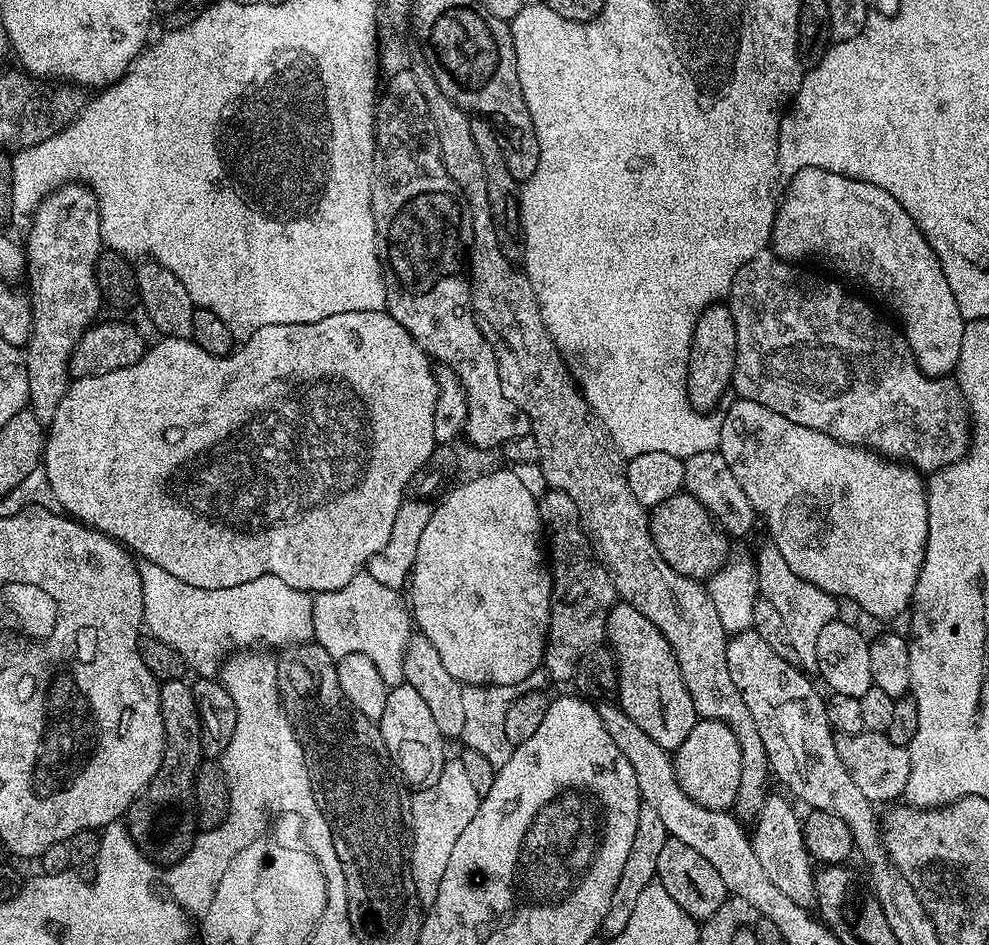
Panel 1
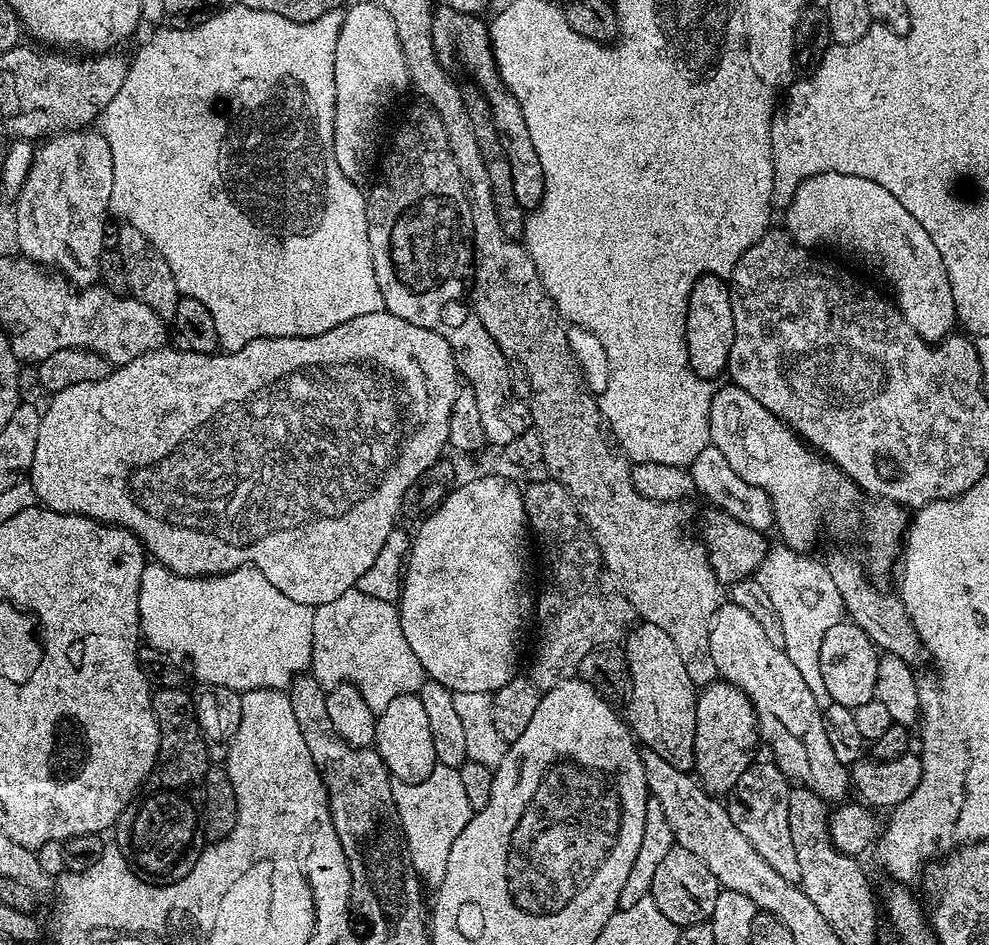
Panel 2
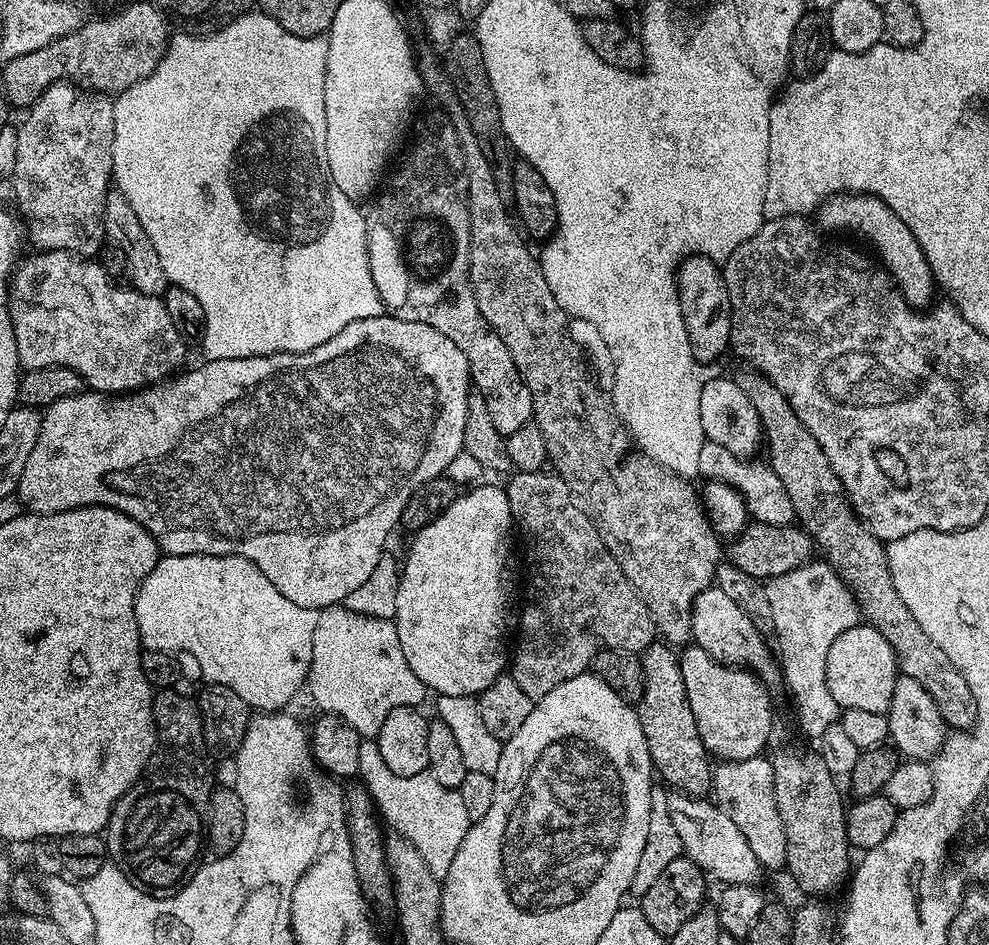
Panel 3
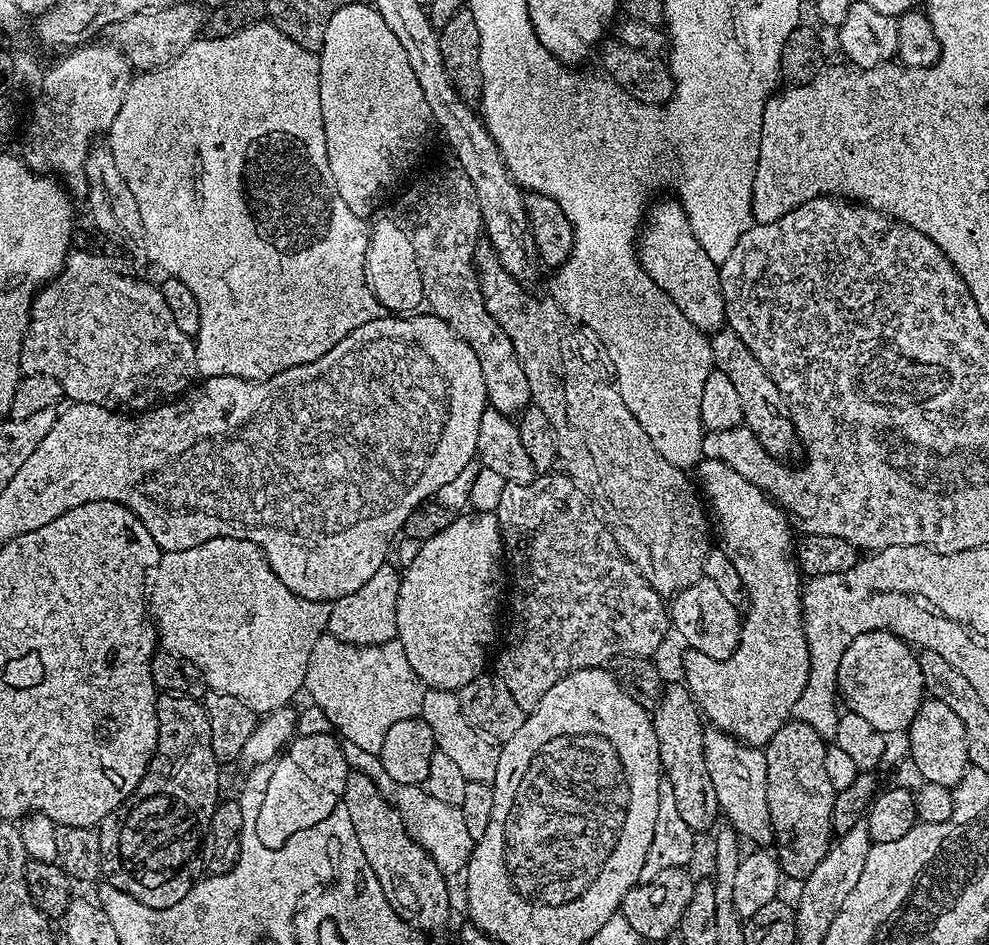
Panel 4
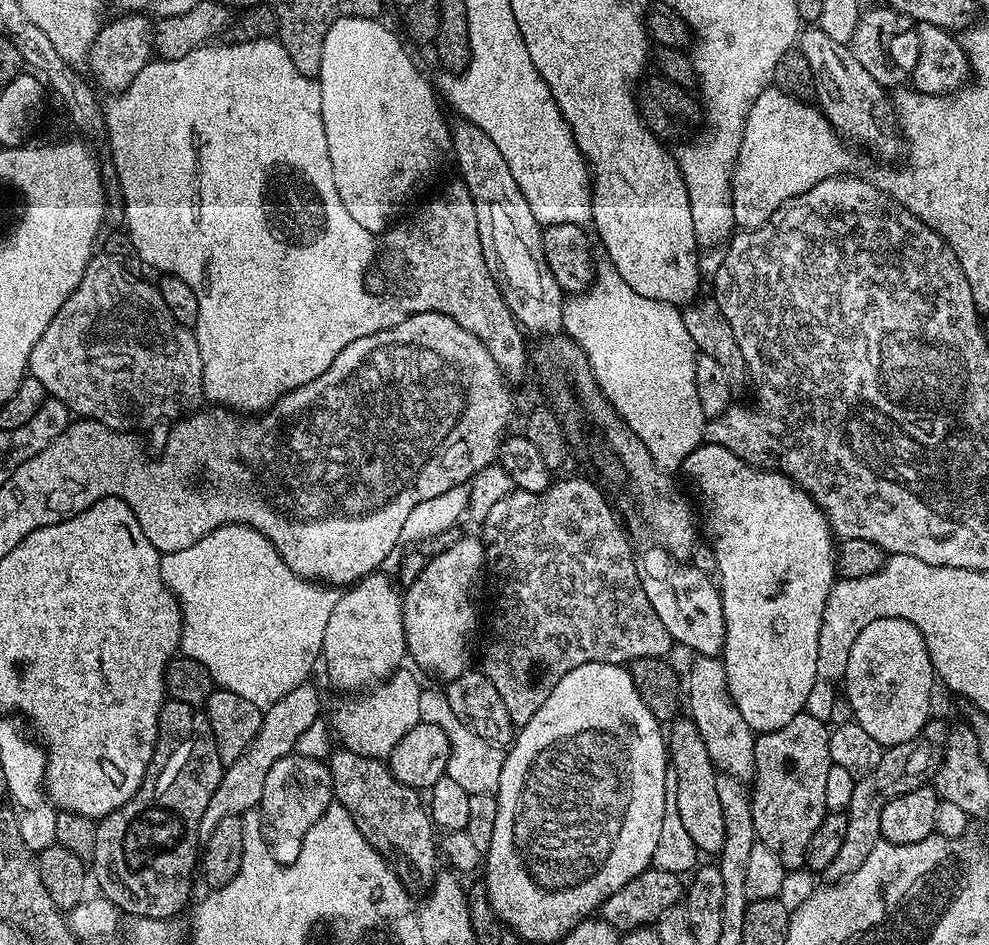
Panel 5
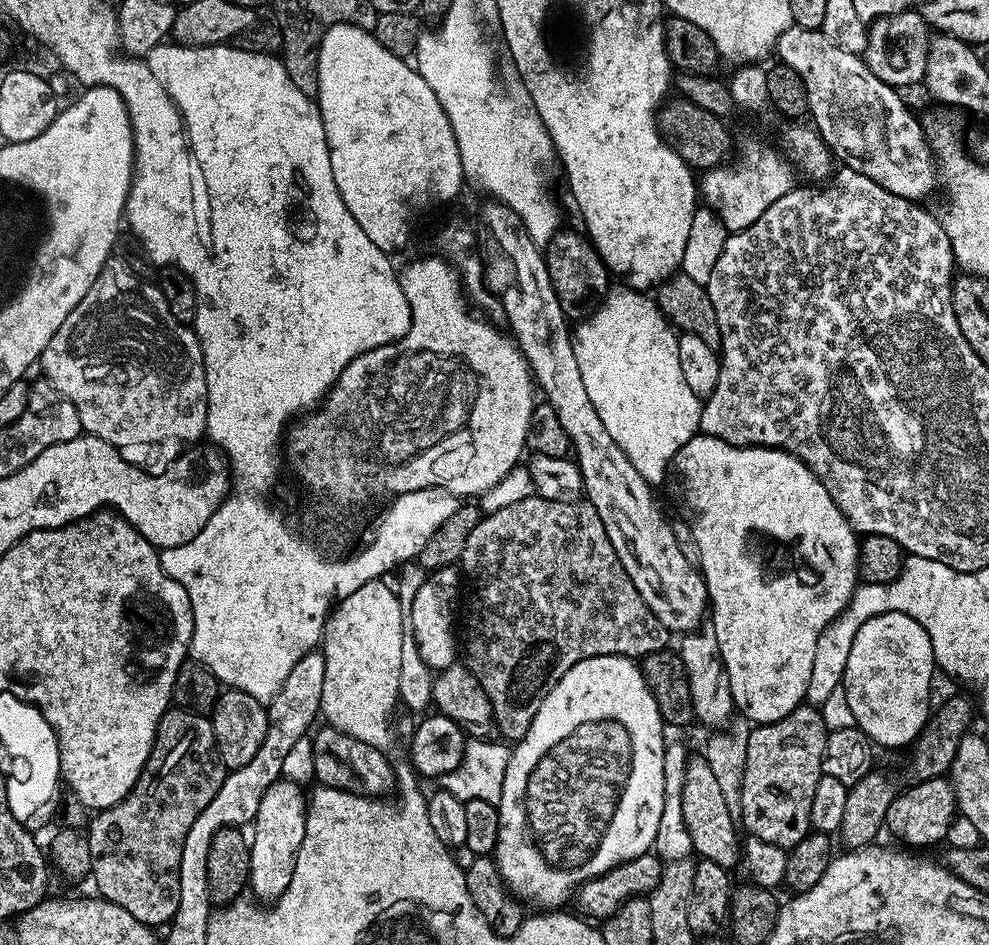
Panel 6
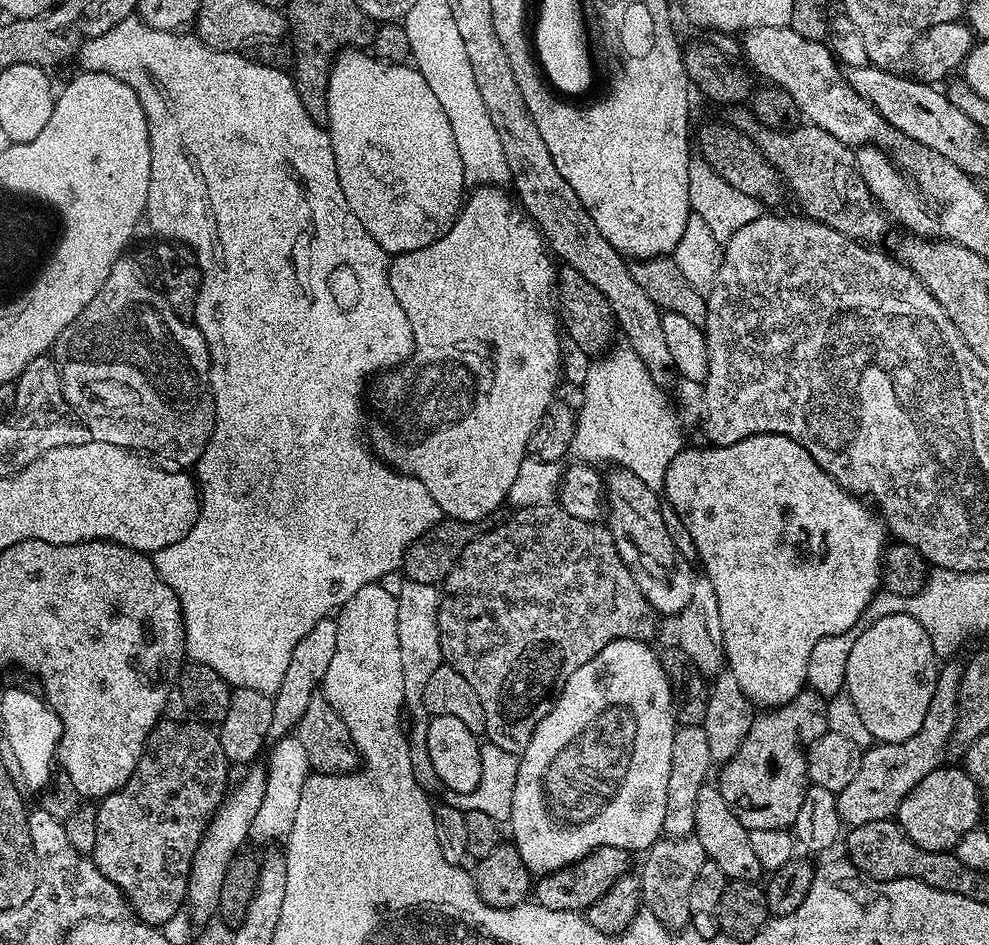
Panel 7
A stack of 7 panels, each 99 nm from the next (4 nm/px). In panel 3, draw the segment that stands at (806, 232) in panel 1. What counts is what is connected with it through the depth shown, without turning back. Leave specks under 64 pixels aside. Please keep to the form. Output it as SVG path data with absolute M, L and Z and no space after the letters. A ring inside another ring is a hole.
M841 192L838 196L828 197L820 205L814 220L828 234L836 234L832 232L864 232L865 242L876 247L875 255L882 261L883 267L888 269L888 275L895 280L896 287L900 289L900 293L906 298L910 307L924 310L933 303L932 295L938 292L938 285L936 277L932 275L930 262L926 258L922 246L918 244L918 238L914 238L914 234L910 234L910 226L906 226L906 222L902 222L902 218L898 218L898 214L894 214L894 210L890 210L890 206L886 206L886 202L882 202L877 196L869 196L867 192Z

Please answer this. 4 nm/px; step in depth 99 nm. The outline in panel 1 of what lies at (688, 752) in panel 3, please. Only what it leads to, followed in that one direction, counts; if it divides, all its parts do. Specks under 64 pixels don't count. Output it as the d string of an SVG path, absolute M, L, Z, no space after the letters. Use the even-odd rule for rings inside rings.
M618 602L610 610L606 644L616 658L616 669L620 679L618 706L640 729L646 730L658 746L675 750L686 742L690 730L694 730L698 719L690 690L682 682L682 670L678 670L678 658L670 650L670 642L662 638L658 626L634 610L634 606Z

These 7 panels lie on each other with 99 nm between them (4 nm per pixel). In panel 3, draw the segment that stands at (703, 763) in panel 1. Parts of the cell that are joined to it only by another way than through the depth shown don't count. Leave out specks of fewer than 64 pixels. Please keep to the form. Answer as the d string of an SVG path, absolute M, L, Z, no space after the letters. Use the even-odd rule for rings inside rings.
M695 646L685 647L679 658L682 682L686 682L690 710L698 722L704 749L720 762L761 755L772 736L772 696L759 675L747 668L719 664L706 650Z

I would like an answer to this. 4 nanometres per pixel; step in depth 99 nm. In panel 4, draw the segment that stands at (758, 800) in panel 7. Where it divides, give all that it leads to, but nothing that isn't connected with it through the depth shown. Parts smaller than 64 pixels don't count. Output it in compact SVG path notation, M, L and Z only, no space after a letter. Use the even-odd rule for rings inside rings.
M795 718L789 719L778 730L778 734L774 734L774 738L770 738L770 742L764 745L764 757L766 758L766 802L770 806L770 822L772 823L772 839L774 841L774 855L780 862L781 873L785 877L788 876L795 882L802 882L812 873L814 866L818 866L818 862L822 862L822 858L826 858L828 849L832 847L834 833L832 831L832 811L834 810L834 798L836 797L836 789L830 786L830 778L826 778L826 750L829 745L818 734L818 730L814 730L810 726L806 726L806 722Z

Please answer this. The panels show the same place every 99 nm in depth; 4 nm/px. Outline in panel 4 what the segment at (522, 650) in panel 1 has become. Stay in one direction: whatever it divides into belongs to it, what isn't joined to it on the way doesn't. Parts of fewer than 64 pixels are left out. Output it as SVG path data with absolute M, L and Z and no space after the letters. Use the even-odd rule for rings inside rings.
M473 511L471 513L472 516L464 516L468 514L460 514L457 515L455 518L452 518L446 527L441 530L440 532L434 534L428 540L423 541L421 546L421 550L417 555L414 557L414 562L412 562L408 567L403 569L402 575L399 577L398 580L398 587L396 590L396 639L402 642L402 650L406 650L406 658L410 661L410 666L414 666L414 674L418 677L421 682L426 685L428 688L441 688L442 690L446 690L447 692L456 692L462 686L466 686L466 682L474 682L474 678L478 678L481 674L485 671L484 663L489 663L490 660L490 652L488 656L488 651L493 647L492 643L489 641L489 636L492 634L492 624L493 624L493 612L496 611L498 608L501 607L502 602L500 602L500 595L504 592L504 580L506 584L506 568L505 565L502 563L502 557L505 555L504 550L504 540L500 537L500 527L498 526L498 522L496 521L495 515L491 512L478 512Z

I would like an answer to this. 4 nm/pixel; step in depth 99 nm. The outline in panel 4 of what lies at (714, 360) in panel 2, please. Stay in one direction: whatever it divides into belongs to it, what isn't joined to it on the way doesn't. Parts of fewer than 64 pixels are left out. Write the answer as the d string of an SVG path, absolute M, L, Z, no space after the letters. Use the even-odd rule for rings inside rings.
M657 199L647 209L646 223L638 236L638 259L646 270L648 277L672 299L674 306L678 306L678 310L682 310L682 314L686 314L688 321L698 331L711 334L725 327L726 324L720 269L717 261L712 260L710 254L706 254L706 250L702 250L702 246L698 246L698 238L694 238L694 234L689 228L688 219L684 214L684 207L679 204L677 199L668 199L672 200L658 201L659 199Z

